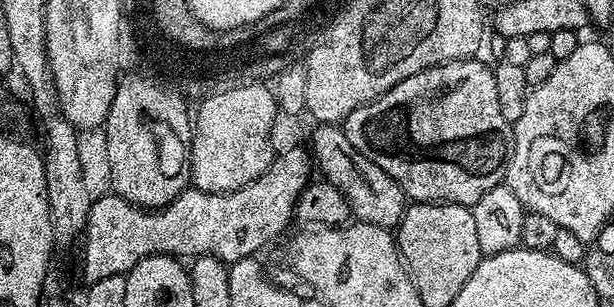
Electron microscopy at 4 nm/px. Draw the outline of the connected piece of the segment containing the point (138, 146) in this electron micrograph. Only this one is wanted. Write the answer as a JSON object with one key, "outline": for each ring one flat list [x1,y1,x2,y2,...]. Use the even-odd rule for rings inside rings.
{"outline":[[130,80,125,84,117,99,112,100,111,107,105,116,105,161,109,164,109,181,113,184,112,192,118,197,127,199,140,209,161,209,171,203,190,184,191,177,187,166,191,161,194,122,191,113,185,110,187,101,169,85,142,83,141,80]]}

